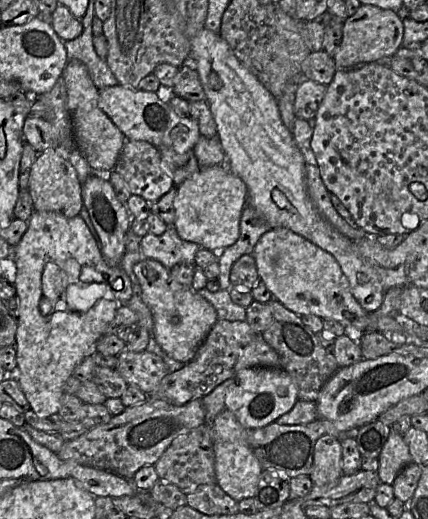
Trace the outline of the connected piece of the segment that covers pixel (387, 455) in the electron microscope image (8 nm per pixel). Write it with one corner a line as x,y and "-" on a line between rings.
391,431
378,457
379,468
377,474
384,484
392,485
399,471
412,462
408,445
403,435

